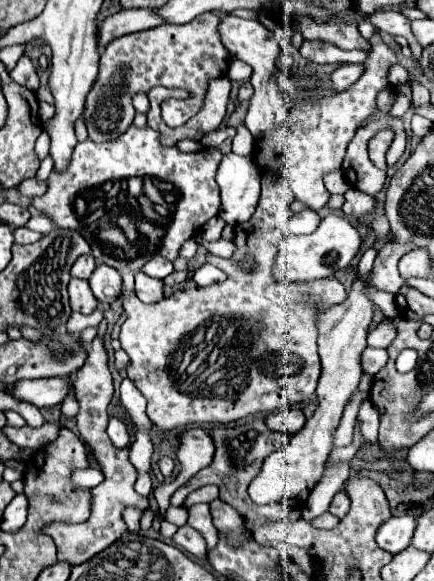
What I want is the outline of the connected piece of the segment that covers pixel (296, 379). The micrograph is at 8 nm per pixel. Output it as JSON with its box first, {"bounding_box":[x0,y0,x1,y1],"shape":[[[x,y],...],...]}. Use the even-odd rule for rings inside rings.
{"bounding_box":[122,173,346,431],"shape":[[[266,173],[262,177],[262,195],[256,213],[250,221],[240,223],[234,229],[236,253],[226,263],[228,281],[208,287],[206,297],[166,297],[156,305],[146,305],[136,297],[134,291],[122,289],[124,311],[128,315],[122,325],[122,349],[130,357],[126,375],[146,397],[146,413],[162,431],[176,427],[184,429],[190,423],[228,423],[244,419],[258,411],[274,411],[284,405],[300,403],[314,393],[320,377],[320,357],[316,349],[316,307],[308,303],[288,301],[298,301],[300,297],[310,295],[318,305],[332,307],[344,303],[346,289],[336,277],[306,281],[300,287],[280,283],[272,277],[272,261],[276,257],[276,243],[280,239],[272,215],[276,213],[276,209],[290,207],[292,201],[292,191],[288,191],[280,177],[276,177],[274,173]],[[246,255],[252,255],[256,261],[254,273],[244,273],[234,265],[234,261],[240,261],[240,257]]]}

